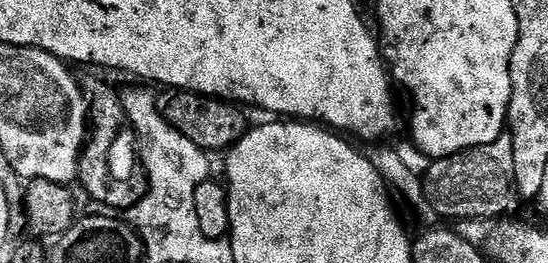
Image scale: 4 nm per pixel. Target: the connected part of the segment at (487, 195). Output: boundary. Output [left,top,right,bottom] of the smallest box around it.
[423,136,519,222]

